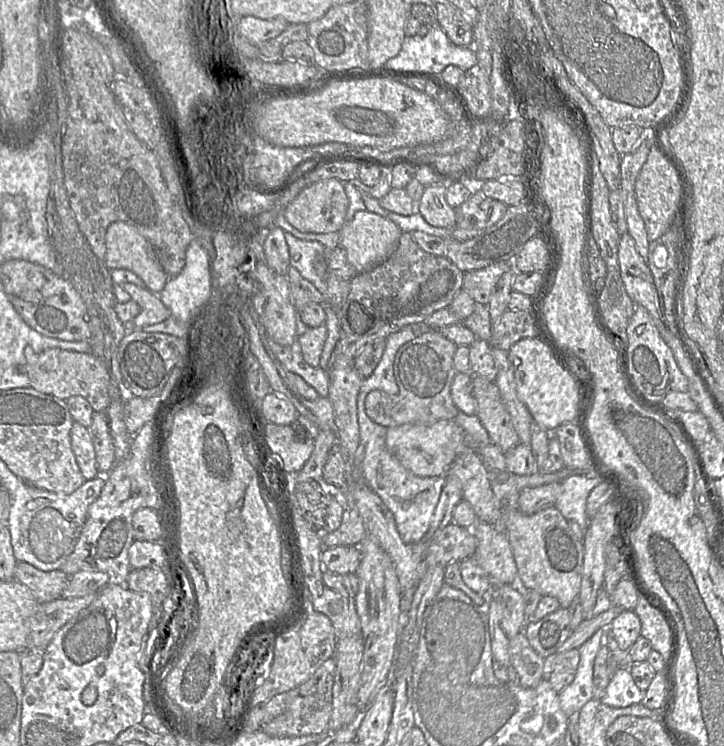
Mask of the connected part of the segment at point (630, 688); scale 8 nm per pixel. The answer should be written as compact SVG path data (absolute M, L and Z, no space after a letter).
M618 668L611 676L600 701L610 707L623 708L640 703L644 695L645 691L637 687L629 669Z

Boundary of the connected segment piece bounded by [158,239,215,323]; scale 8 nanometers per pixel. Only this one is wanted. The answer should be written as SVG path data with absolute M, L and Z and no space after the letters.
M193 239L186 250L184 268L177 276L169 277L158 297L172 317L181 323L188 323L198 309L206 309L211 304L214 292L215 274L214 270L210 271L209 254L197 239Z

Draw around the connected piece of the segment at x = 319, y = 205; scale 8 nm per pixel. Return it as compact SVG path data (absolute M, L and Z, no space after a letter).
M336 178L318 181L305 187L284 209L284 217L297 230L304 233L325 234L339 232L346 221L349 199L343 182Z

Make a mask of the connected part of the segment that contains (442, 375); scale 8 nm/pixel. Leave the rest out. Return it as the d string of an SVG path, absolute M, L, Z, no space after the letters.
M439 330L426 332L403 345L396 353L393 364L399 392L397 395L388 395L379 390L371 391L365 399L365 412L368 417L386 428L405 424L430 425L439 420L453 420L458 413L450 394L452 379L456 373L453 363L456 350L457 345L442 336Z

